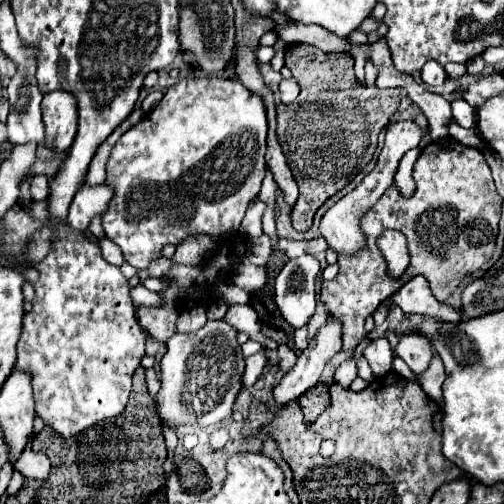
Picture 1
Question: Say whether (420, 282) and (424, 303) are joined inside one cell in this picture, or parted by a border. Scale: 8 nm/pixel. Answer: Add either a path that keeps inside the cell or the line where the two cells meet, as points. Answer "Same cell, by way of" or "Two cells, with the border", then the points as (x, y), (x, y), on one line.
Same cell, by way of (417, 293)

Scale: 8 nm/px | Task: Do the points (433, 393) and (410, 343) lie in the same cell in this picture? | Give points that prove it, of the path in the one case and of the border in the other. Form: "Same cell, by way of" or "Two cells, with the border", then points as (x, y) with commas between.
Two cells, with the border (421, 376), (421, 374), (424, 374), (424, 371), (428, 369), (430, 363), (432, 362), (432, 359), (436, 355)

